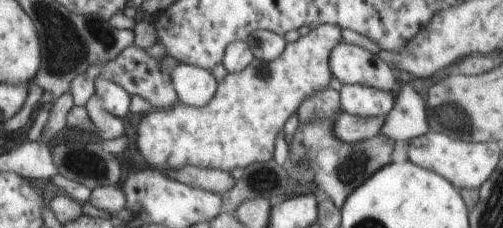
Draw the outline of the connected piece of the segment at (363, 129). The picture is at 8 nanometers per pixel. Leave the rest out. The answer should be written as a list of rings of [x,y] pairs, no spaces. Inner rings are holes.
[[[343,112],[334,121],[334,134],[343,141],[353,143],[379,135],[386,116],[362,118]]]

